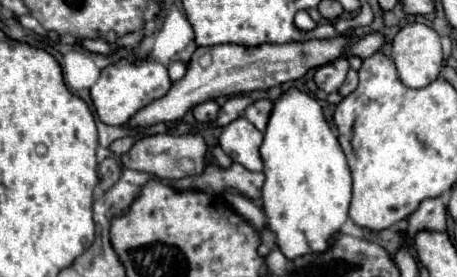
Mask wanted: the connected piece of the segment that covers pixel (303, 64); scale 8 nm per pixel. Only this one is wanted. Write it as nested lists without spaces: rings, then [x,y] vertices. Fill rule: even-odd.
[[[370,33],[360,39],[352,37],[346,41],[346,37],[338,35],[330,41],[306,41],[306,43],[286,43],[286,45],[258,45],[258,47],[242,47],[242,45],[216,45],[216,47],[198,47],[190,59],[186,75],[172,85],[168,95],[162,99],[152,101],[146,105],[142,111],[138,111],[128,125],[140,125],[140,127],[150,127],[158,121],[162,123],[174,123],[180,121],[186,111],[190,111],[194,105],[204,103],[206,99],[216,99],[220,95],[242,95],[242,93],[252,93],[256,89],[268,89],[282,85],[286,81],[296,81],[300,79],[308,69],[326,65],[334,61],[340,55],[358,55],[360,59],[366,59],[374,55],[384,43],[384,35],[380,33]],[[210,53],[210,65],[202,67],[200,59]]]

